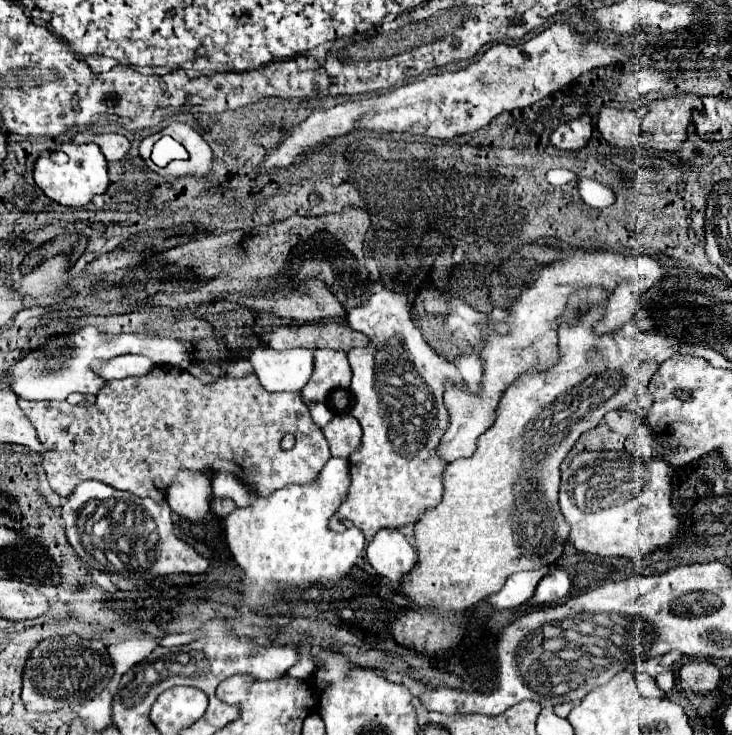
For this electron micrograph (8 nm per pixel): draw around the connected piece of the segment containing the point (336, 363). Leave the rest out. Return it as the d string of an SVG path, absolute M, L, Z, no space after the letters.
M315 350L315 368L311 380L301 390L303 400L307 404L315 400L327 402L331 392L337 388L349 388L351 382L351 368L347 356L337 350Z

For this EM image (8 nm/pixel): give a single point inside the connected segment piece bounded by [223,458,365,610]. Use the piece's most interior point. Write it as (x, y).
(281, 540)

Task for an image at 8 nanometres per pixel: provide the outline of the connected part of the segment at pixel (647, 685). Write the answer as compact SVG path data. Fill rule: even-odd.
M635 672L637 676L637 686L641 692L645 692L645 696L659 696L659 690L653 688L653 678L645 678L645 674Z

